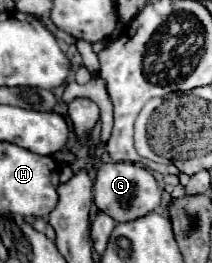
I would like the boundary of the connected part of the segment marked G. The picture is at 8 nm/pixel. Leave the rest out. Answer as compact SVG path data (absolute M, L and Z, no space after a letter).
M110 162L102 164L96 172L96 184L94 184L94 204L98 210L106 212L116 222L132 222L138 220L156 208L160 208L160 194L158 184L154 176L132 162Z

